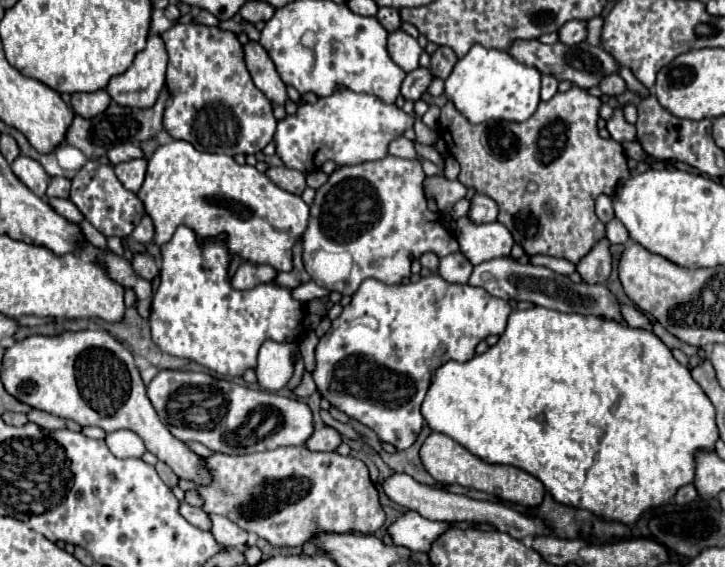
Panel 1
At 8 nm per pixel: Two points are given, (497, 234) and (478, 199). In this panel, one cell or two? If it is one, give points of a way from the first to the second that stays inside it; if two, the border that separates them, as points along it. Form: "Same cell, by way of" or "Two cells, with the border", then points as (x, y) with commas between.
Two cells, with the border (468, 216), (468, 218), (473, 223), (476, 224), (493, 223), (493, 221), (497, 220)

